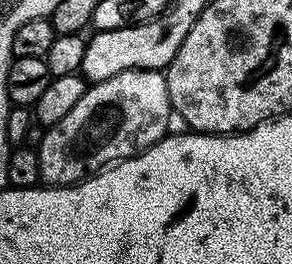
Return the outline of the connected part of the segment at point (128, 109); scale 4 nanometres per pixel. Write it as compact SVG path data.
M161 70L122 71L122 75L114 75L114 79L89 84L82 99L78 99L78 104L60 122L47 126L44 130L44 138L38 150L41 182L48 187L75 185L76 182L83 181L85 177L98 173L101 169L116 164L117 161L136 156L166 136L168 120L172 113L168 79Z

